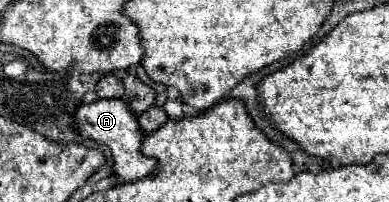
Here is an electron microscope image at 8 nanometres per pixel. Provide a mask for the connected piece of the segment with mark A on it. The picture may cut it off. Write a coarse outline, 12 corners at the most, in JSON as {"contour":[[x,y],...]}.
{"contour":[[123,100],[81,104],[71,126],[111,148],[119,184],[145,178],[135,114]]}

